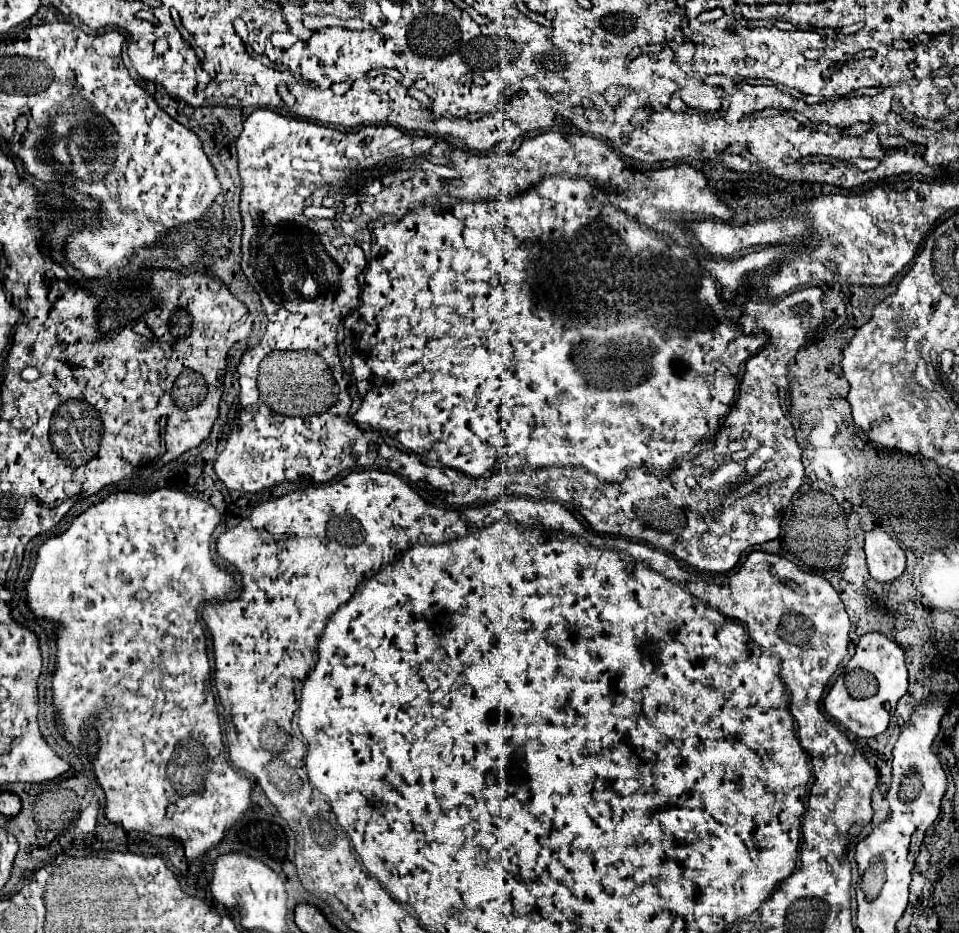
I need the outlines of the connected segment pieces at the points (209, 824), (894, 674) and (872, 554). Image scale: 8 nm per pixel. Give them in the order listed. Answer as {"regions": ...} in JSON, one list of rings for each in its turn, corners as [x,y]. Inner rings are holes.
{"regions":[[[[163,487],[147,495],[133,493],[133,491],[119,491],[109,495],[99,505],[93,505],[87,511],[83,511],[65,533],[43,543],[37,551],[37,565],[27,583],[27,607],[33,611],[37,619],[45,619],[55,625],[57,663],[51,679],[55,725],[61,737],[69,745],[89,753],[89,763],[95,773],[95,779],[105,791],[105,799],[107,799],[105,817],[111,823],[123,827],[125,831],[133,829],[133,831],[143,831],[157,837],[179,839],[183,843],[185,857],[189,863],[203,859],[203,855],[209,849],[217,847],[223,841],[231,825],[245,817],[245,813],[251,809],[251,789],[253,789],[251,777],[231,767],[229,761],[219,759],[219,753],[223,753],[225,747],[219,733],[217,705],[213,703],[215,696],[211,692],[212,669],[207,657],[206,635],[199,623],[199,609],[203,601],[209,603],[209,601],[225,599],[231,591],[235,591],[235,579],[231,571],[219,567],[211,555],[211,535],[219,523],[221,523],[221,513],[211,503],[191,497],[177,489]],[[85,731],[95,733],[97,743],[85,743]]],[[[867,633],[859,639],[855,655],[845,665],[843,675],[827,693],[825,711],[857,737],[877,737],[887,729],[891,713],[887,707],[907,691],[907,669],[903,649],[881,633]]],[[[883,529],[865,533],[865,555],[869,573],[879,583],[891,583],[905,571],[903,549]]]]}

